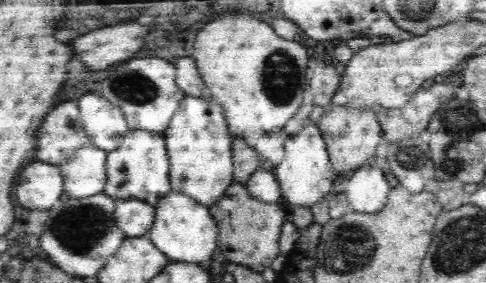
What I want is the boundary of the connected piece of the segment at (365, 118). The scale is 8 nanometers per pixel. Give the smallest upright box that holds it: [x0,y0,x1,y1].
[318,104,383,176]

